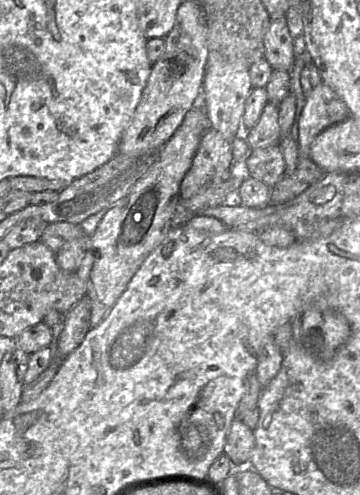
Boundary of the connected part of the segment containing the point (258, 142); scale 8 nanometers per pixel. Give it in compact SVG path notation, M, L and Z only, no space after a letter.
M268 102L265 105L257 124L253 128L245 130L245 140L248 143L249 147L251 148L250 153L254 149L265 148L280 143L281 130L278 123L278 116L279 116L278 105Z

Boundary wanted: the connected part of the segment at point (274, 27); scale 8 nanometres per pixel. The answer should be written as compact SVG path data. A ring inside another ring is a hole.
M286 17L271 19L264 37L264 47L265 58L273 70L291 71L295 55Z

